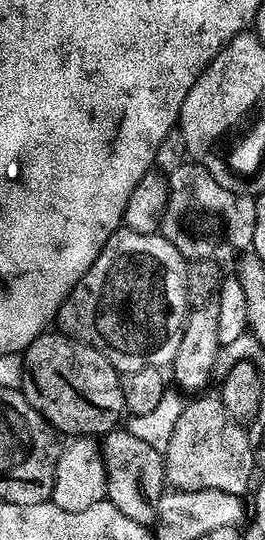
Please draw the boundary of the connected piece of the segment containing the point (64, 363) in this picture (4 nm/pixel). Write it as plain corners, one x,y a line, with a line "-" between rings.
43,333
23,352
25,372
20,390
25,399
43,418
65,437
104,437
118,426
126,414
121,375
91,345
80,343
64,333

